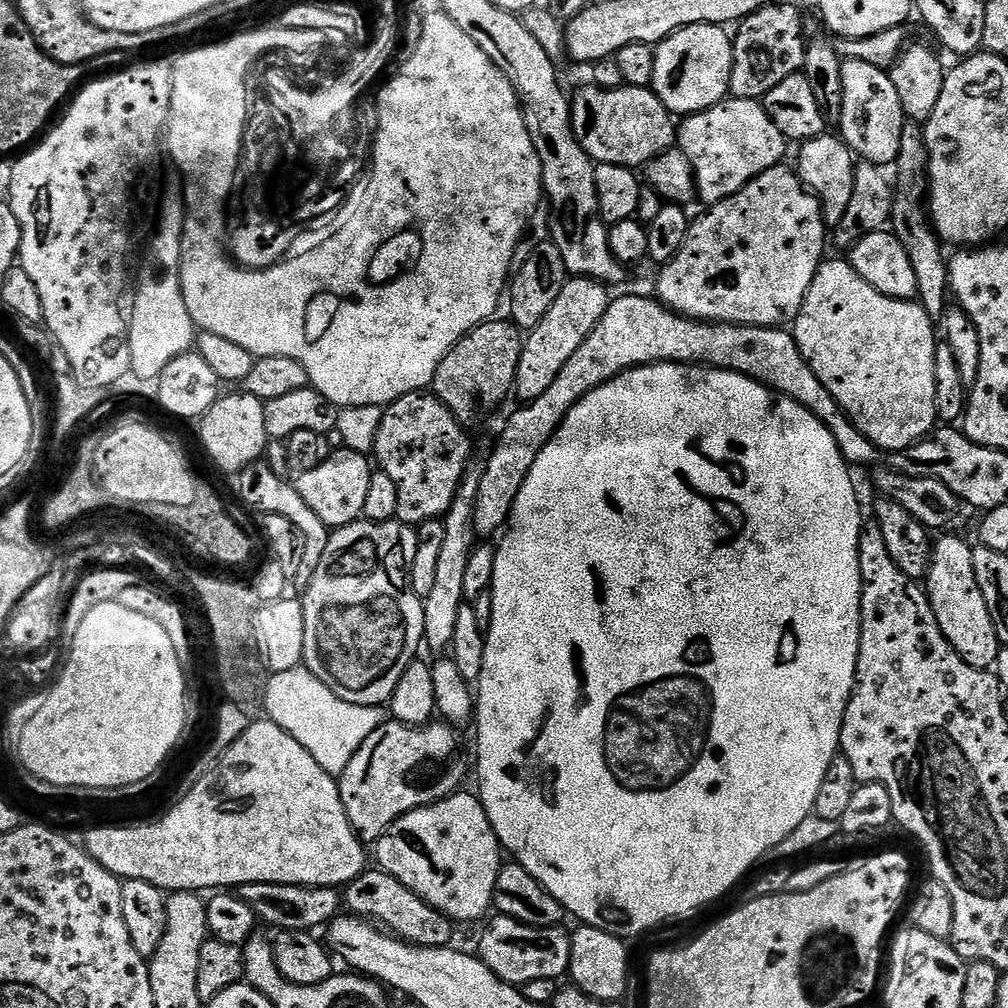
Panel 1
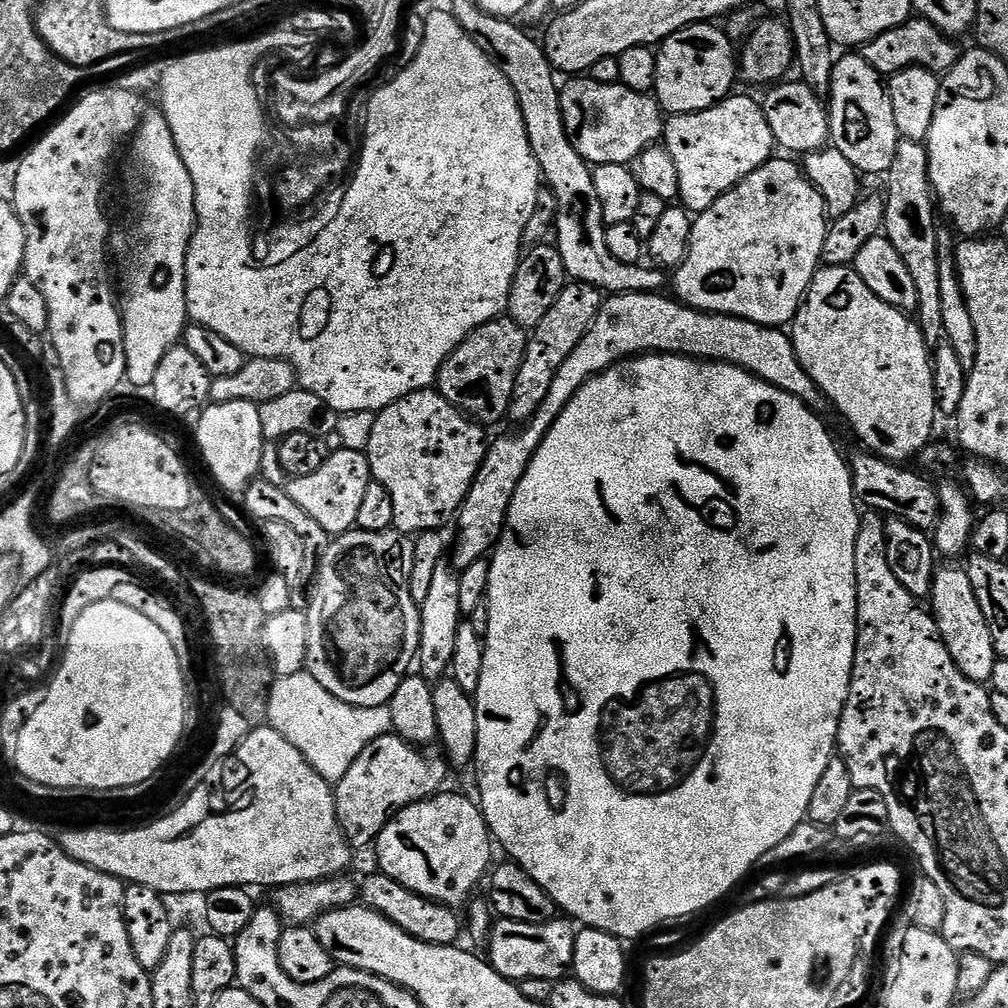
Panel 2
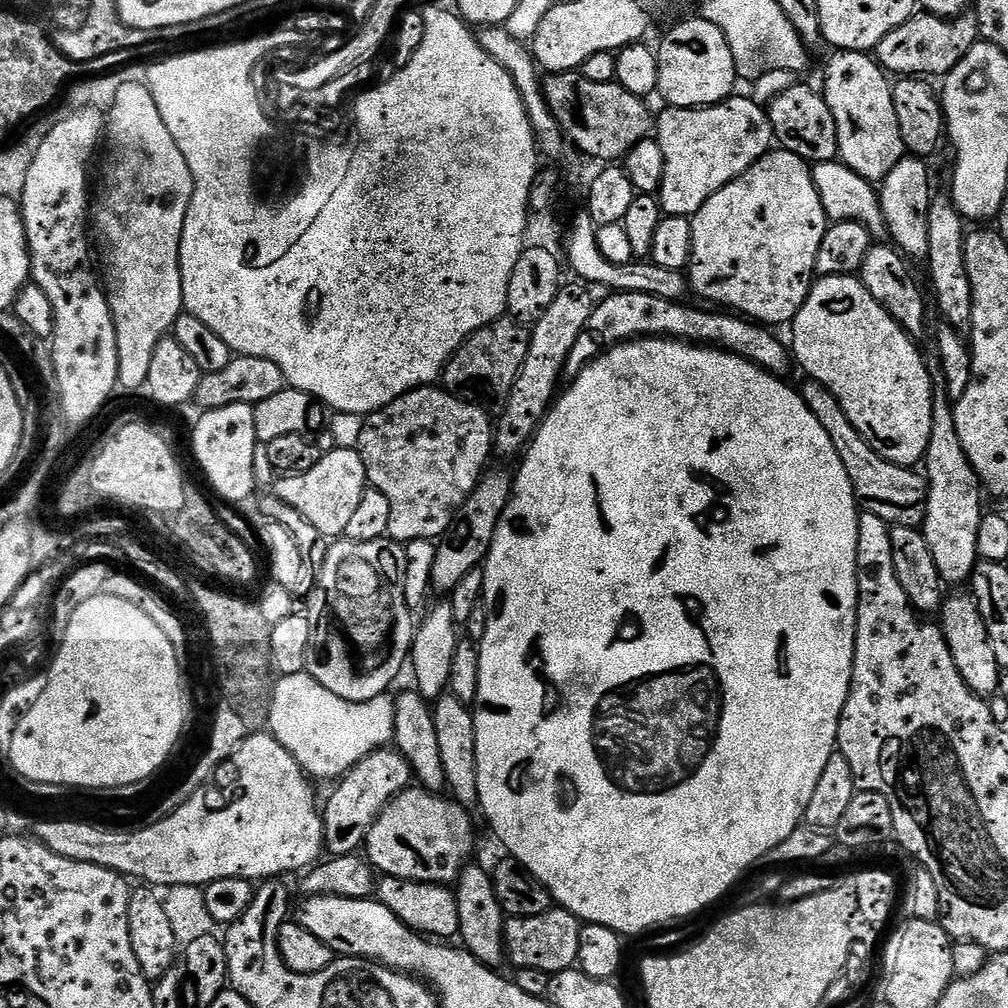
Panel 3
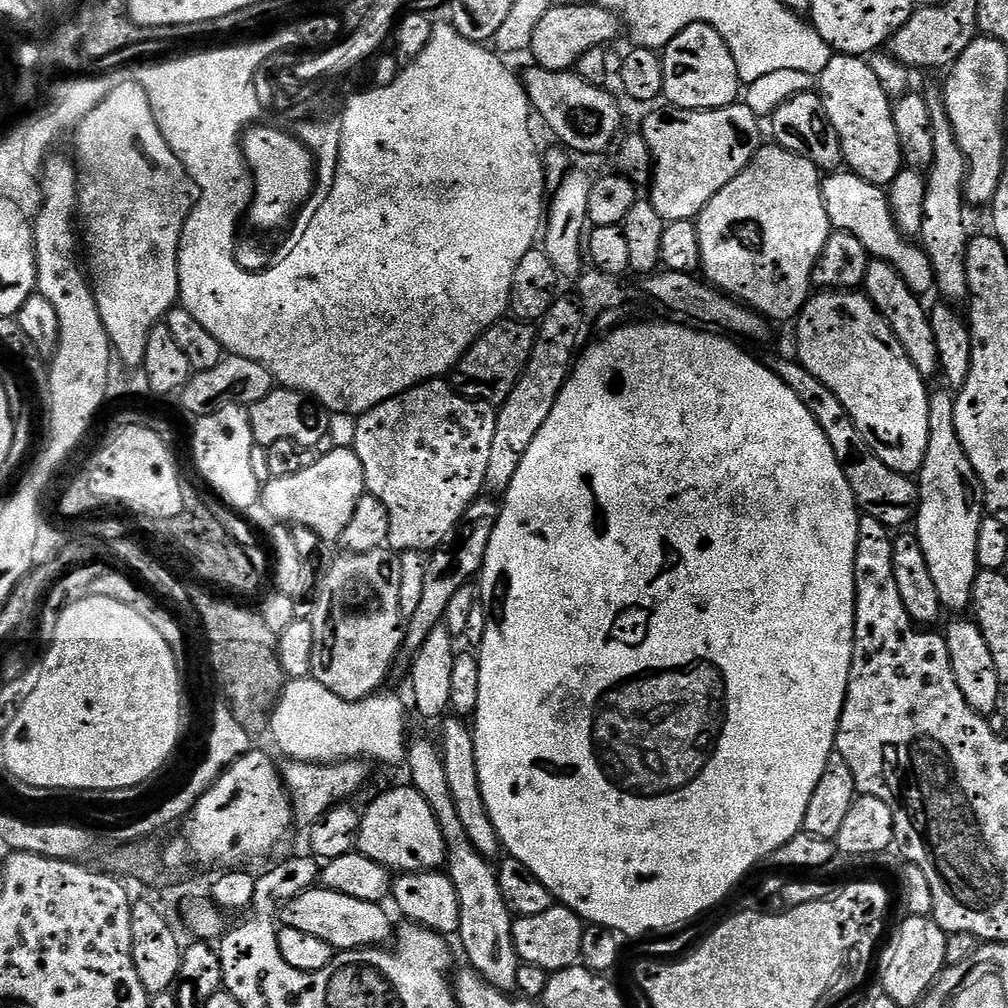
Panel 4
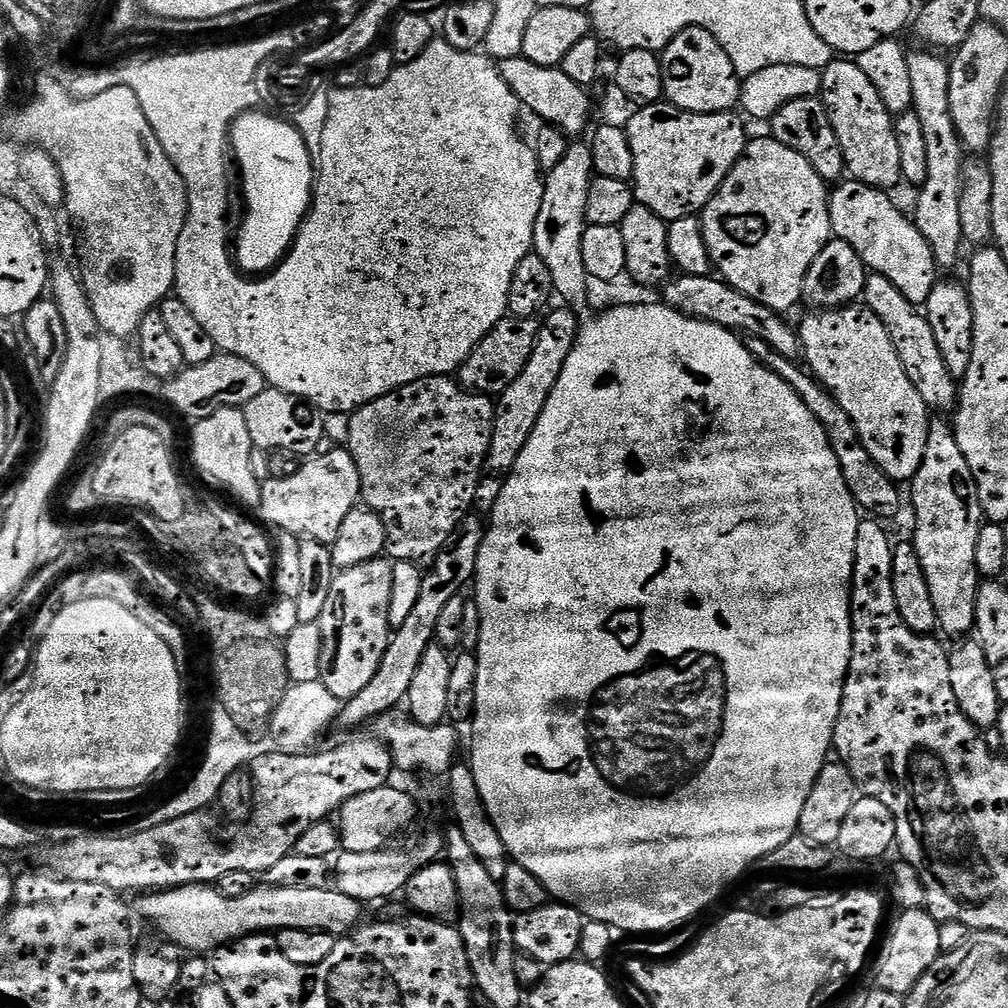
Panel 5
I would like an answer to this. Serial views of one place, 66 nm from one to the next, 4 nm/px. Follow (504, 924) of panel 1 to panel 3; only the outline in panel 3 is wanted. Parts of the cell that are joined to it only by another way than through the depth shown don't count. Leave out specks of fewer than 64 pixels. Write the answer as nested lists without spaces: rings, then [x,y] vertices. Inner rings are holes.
[[[553,906],[546,914],[509,919],[504,926],[507,959],[513,960],[517,969],[533,968],[553,974],[575,968],[580,958],[578,946],[581,927],[582,921],[575,914],[559,906]]]

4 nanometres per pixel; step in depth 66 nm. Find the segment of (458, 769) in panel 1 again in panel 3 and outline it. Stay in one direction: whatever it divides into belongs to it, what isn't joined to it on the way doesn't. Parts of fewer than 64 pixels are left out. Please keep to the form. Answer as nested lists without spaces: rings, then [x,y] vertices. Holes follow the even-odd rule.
[[[391,747],[380,748],[377,752],[371,752],[362,762],[358,762],[348,771],[347,776],[343,777],[335,785],[332,797],[322,808],[324,817],[324,846],[332,856],[346,856],[357,851],[356,847],[363,845],[368,838],[368,832],[374,826],[376,819],[382,814],[384,807],[395,798],[400,792],[405,792],[413,783],[414,777],[412,767],[408,765],[408,760],[400,752]]]

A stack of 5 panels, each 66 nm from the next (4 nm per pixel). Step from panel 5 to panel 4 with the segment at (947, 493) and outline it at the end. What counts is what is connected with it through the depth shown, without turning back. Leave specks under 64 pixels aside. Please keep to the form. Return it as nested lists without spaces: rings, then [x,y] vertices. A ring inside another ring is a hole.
[[[944,385],[929,391],[930,442],[918,473],[920,500],[914,520],[927,566],[933,575],[941,605],[948,611],[962,610],[972,601],[973,584],[980,571],[977,562],[978,530],[984,517],[984,491],[977,472],[958,441],[954,426],[955,393]]]

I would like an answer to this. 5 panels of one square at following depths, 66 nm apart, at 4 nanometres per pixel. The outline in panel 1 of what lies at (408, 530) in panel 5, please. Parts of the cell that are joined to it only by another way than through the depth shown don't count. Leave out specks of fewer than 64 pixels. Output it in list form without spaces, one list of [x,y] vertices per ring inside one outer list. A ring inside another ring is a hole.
[[[427,391],[406,394],[383,409],[374,460],[376,456],[375,463],[379,471],[390,474],[394,486],[398,486],[397,520],[419,526],[428,520],[441,519],[448,511],[448,507],[454,502],[456,491],[464,481],[464,474],[470,467],[468,459],[472,456],[472,440],[464,432],[467,432],[465,425],[457,420],[455,414],[435,394],[429,394]]]

